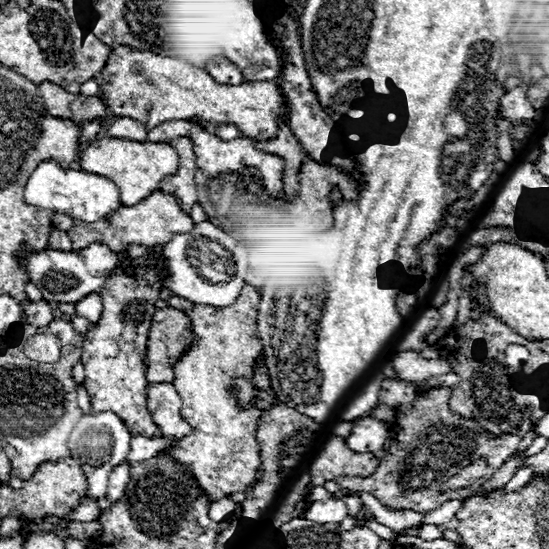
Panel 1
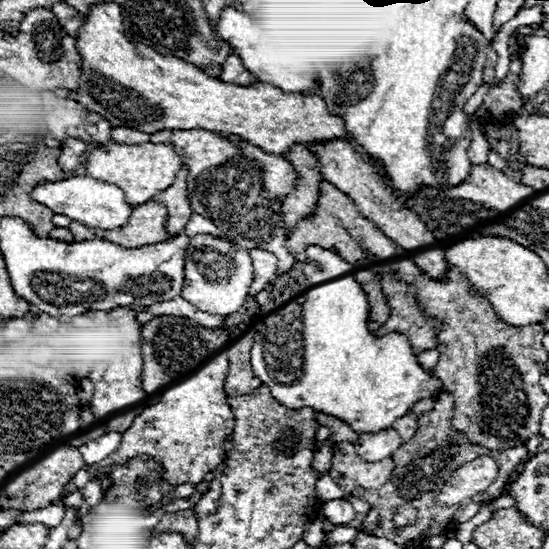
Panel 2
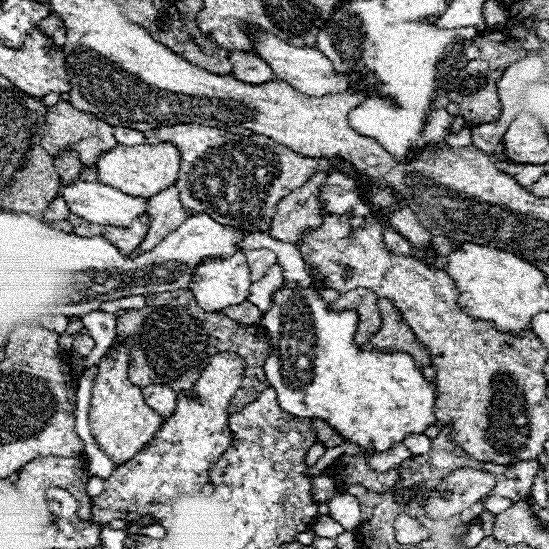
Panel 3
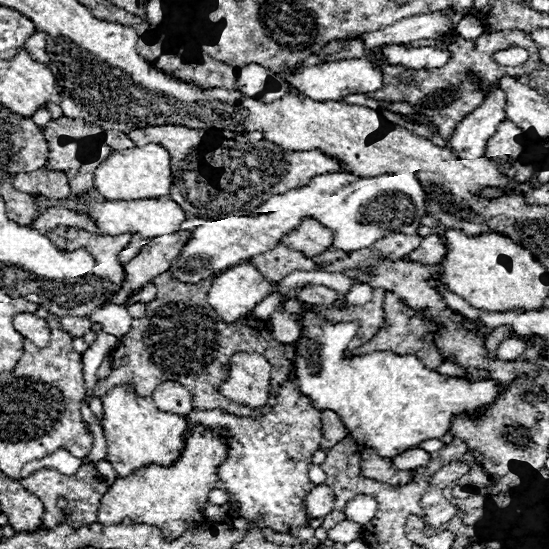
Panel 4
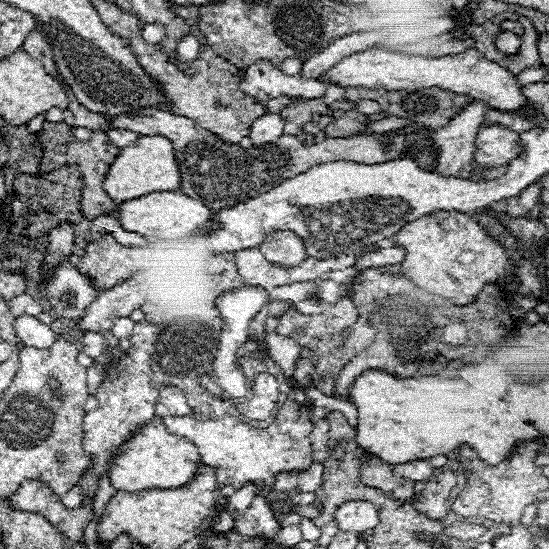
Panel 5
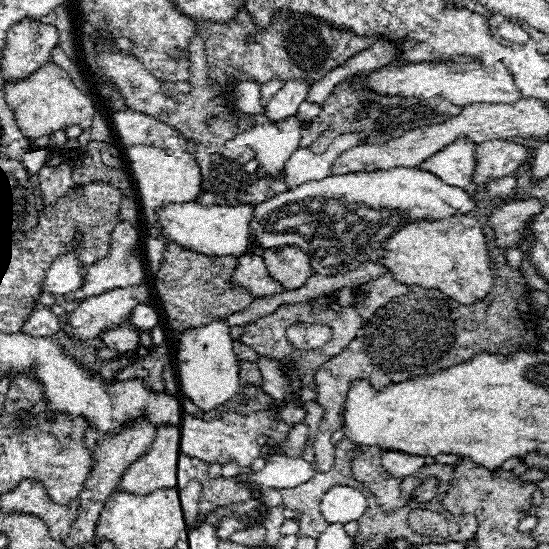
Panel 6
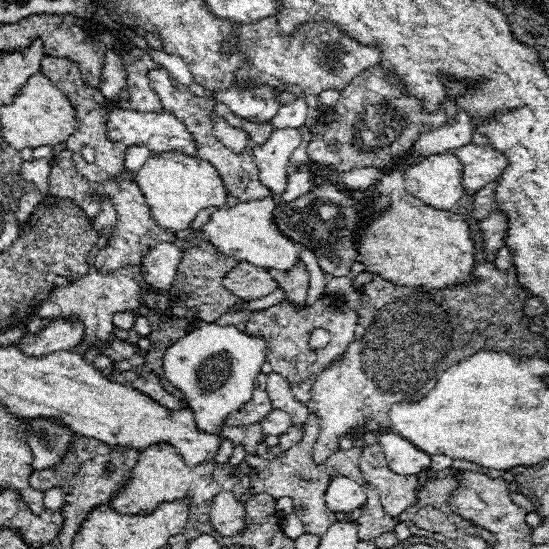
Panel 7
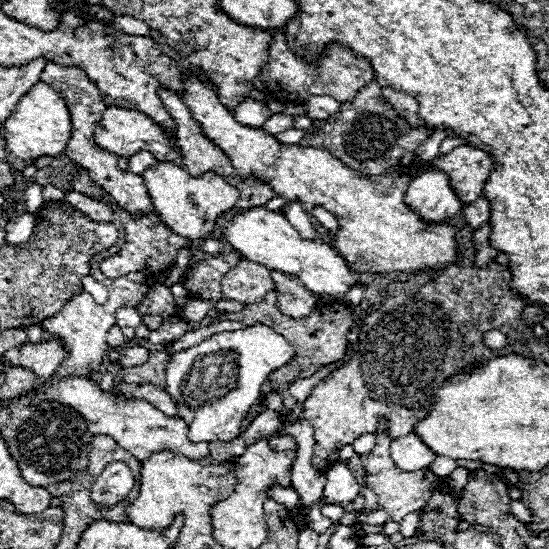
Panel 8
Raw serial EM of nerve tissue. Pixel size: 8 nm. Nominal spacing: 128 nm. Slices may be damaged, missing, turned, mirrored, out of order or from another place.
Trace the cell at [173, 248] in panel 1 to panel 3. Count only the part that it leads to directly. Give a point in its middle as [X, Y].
[216, 285]

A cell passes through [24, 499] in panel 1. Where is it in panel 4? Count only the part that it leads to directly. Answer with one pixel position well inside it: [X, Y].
[83, 493]

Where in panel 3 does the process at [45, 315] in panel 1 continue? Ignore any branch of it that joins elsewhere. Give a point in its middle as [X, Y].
[58, 323]

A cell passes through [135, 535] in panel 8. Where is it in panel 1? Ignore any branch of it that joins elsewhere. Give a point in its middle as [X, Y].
[214, 381]

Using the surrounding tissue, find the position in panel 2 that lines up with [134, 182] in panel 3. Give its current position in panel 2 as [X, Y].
[136, 186]

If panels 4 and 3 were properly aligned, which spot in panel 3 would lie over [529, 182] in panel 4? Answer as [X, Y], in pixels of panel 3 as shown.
[518, 185]

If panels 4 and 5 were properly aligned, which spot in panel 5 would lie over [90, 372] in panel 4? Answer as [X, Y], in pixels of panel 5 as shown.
[90, 380]

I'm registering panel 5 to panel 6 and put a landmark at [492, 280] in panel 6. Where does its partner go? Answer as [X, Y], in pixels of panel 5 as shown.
[478, 276]

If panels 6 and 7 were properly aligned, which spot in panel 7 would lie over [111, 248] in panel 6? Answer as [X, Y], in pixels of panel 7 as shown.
[84, 253]

